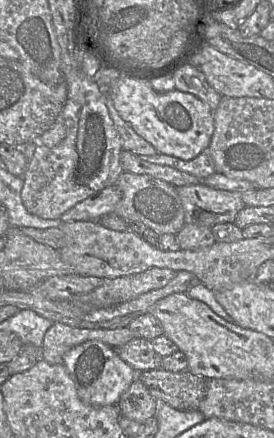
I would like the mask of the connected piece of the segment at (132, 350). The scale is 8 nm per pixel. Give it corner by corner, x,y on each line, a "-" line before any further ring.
134,338
114,349
117,355
137,373
159,368
163,359
153,349
151,340
144,338

